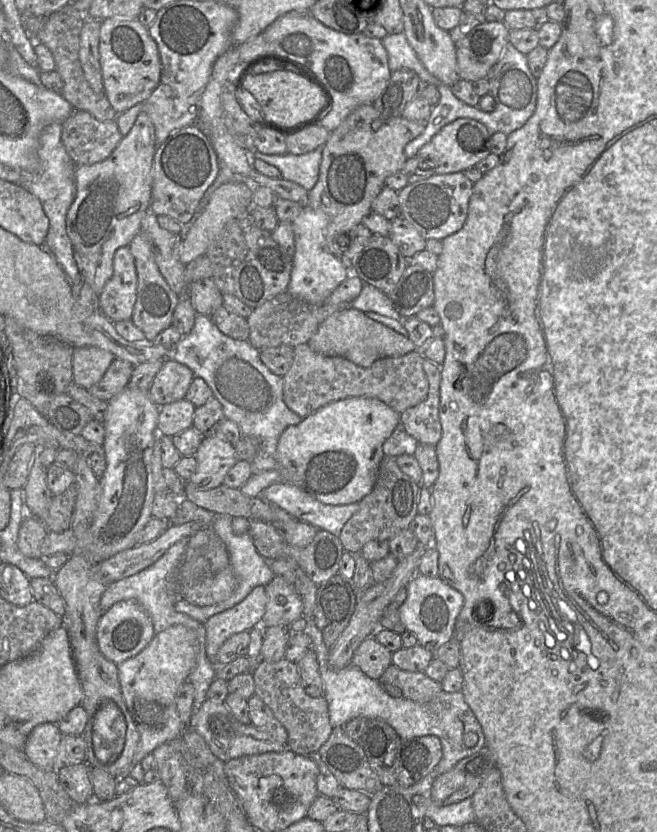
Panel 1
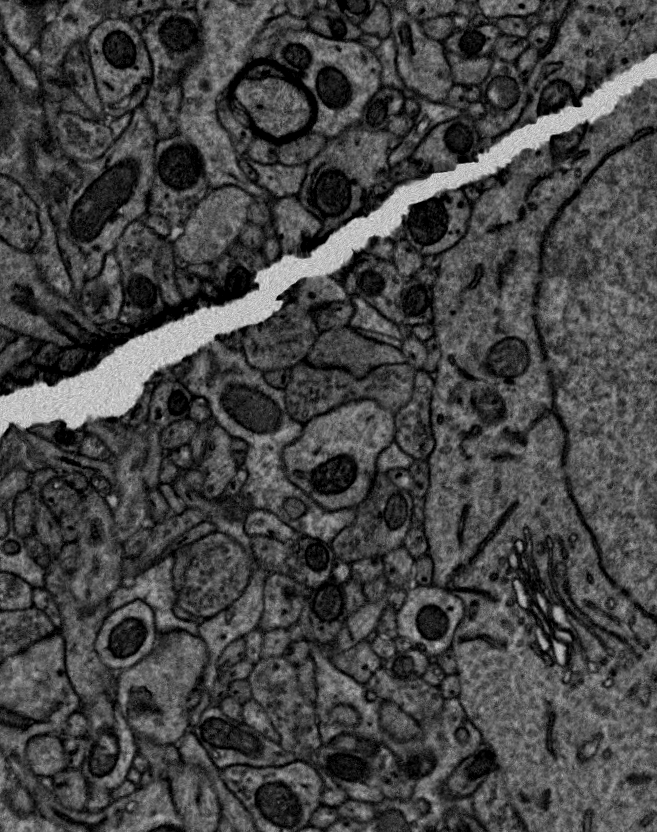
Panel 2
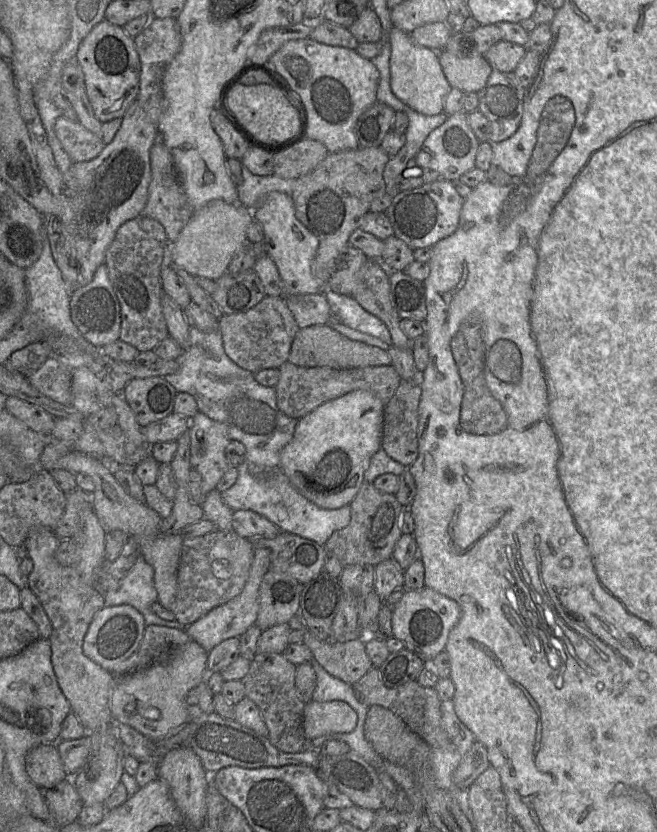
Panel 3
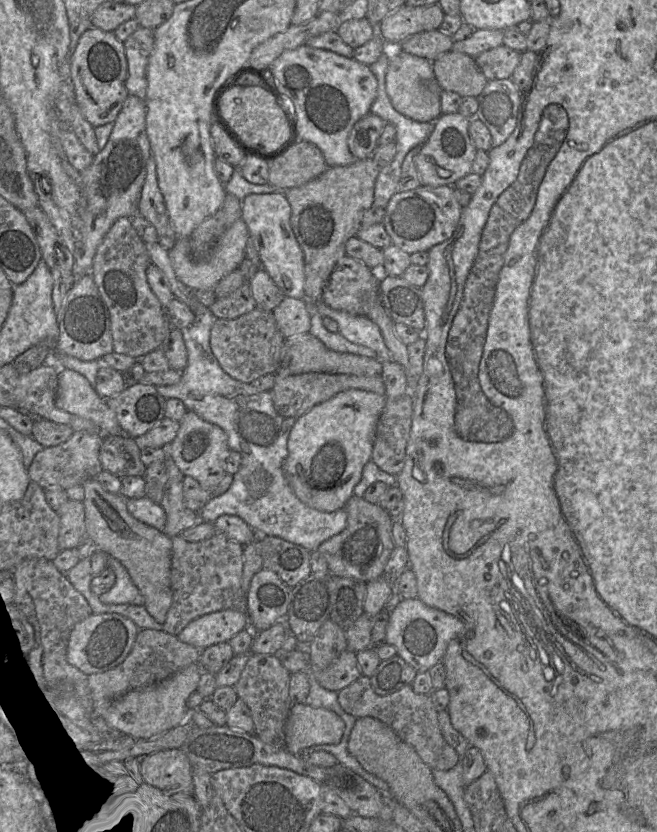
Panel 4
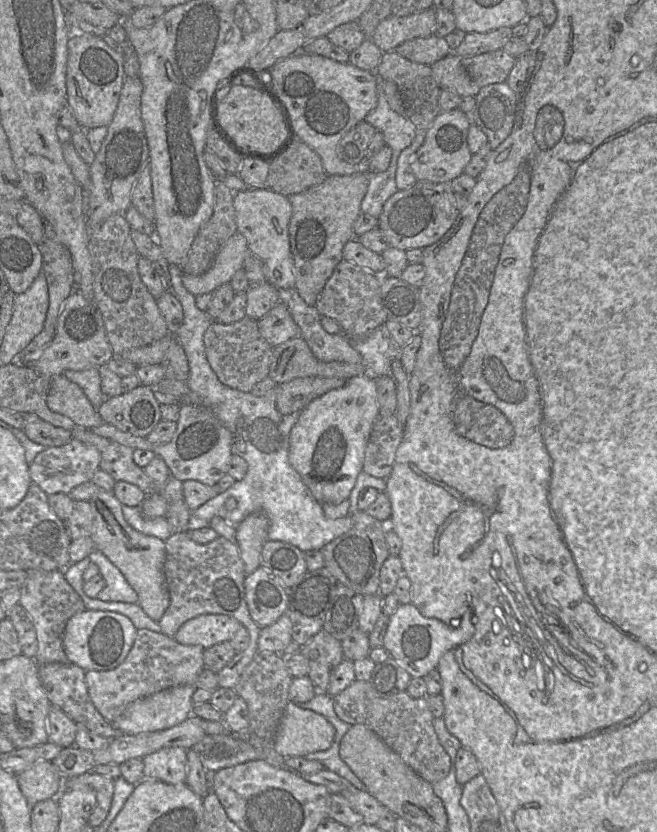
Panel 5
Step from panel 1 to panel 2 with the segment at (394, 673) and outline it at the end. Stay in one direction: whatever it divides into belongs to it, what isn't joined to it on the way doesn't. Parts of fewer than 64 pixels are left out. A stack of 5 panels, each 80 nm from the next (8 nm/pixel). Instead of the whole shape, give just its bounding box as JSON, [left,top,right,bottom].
[364,667,444,725]

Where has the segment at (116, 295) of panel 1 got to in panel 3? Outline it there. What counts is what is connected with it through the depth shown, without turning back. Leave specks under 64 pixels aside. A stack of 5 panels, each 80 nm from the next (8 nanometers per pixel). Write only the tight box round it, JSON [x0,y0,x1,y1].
[70,265,120,347]

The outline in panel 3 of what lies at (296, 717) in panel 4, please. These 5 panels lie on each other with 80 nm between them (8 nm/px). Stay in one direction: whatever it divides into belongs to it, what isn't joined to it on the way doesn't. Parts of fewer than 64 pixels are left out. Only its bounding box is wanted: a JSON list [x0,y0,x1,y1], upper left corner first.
[303,701,358,741]

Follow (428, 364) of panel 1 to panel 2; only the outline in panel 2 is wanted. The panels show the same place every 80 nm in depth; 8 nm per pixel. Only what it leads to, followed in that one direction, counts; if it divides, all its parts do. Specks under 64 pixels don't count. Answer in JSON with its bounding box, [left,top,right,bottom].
[394,370,435,460]

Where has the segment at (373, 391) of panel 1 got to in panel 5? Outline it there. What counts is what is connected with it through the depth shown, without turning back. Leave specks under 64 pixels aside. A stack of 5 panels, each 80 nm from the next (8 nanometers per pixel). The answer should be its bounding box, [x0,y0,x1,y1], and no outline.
[276,376,346,415]

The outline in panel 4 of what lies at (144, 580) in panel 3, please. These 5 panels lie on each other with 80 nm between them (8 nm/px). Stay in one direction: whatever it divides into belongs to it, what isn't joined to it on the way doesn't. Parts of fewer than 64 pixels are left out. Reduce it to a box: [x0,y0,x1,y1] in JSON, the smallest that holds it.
[99,559,144,605]

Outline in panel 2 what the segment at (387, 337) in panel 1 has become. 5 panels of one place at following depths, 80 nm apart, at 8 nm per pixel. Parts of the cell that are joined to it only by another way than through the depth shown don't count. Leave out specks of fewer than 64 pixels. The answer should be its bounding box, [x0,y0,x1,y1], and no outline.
[305,326,406,378]

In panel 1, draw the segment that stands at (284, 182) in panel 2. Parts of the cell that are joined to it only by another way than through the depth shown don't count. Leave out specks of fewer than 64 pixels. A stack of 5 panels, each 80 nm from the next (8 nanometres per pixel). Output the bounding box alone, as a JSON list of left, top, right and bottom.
[249,145,324,191]

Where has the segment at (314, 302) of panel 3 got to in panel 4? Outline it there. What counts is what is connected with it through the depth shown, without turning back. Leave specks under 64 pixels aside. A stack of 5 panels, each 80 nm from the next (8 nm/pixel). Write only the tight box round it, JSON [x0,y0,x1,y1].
[272,296,311,339]

